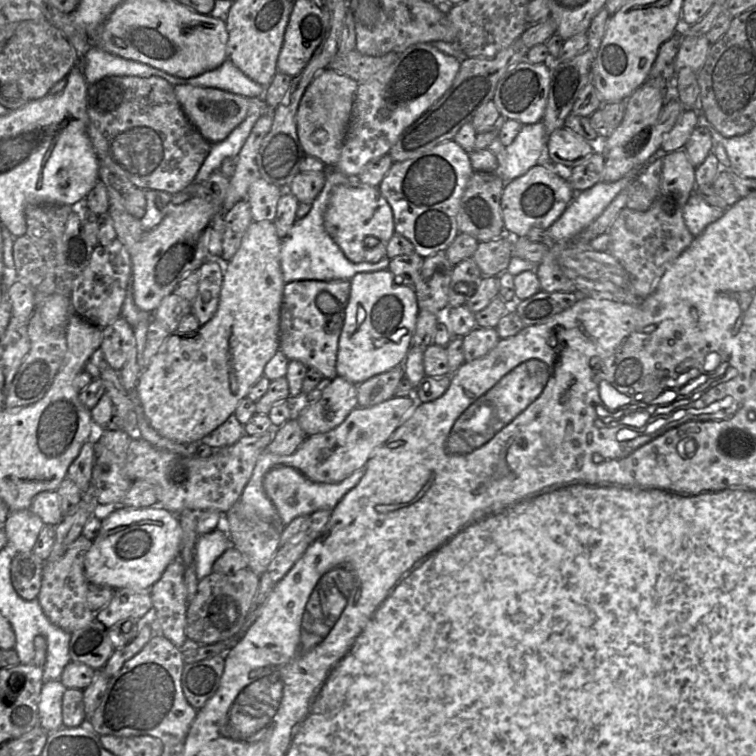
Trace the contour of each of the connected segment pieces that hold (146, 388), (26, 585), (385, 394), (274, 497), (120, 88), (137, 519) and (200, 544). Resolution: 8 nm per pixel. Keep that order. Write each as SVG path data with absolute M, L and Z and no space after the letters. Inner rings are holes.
M253 221L238 251L224 264L224 278L214 316L192 335L171 334L143 369L136 385L137 397L150 425L161 436L179 443L192 443L210 434L235 414L240 401L263 376L266 364L280 350L280 314L285 286L281 245L274 221Z
M32 551L16 553L11 562L11 582L26 601L37 599L42 581L43 560Z
M398 366L357 385L358 406L371 407L391 399L403 377L403 366Z
M366 464L339 483L317 483L306 478L300 471L292 467L276 467L266 474L264 478L264 489L277 509L282 524L286 527L292 520L299 516L310 516L319 510L332 512L339 501L358 484L365 472ZM292 497L294 497L294 503L289 504L287 500Z
M108 76L88 84L87 116L88 136L100 163L139 189L163 191L171 195L184 191L194 182L211 150L212 144L185 115L176 98L174 87L158 76Z
M122 505L114 506L112 509L102 508L103 510L107 510L107 516L101 520L101 528L98 536L92 540L92 546L86 554L84 561L84 569L85 575L90 584L96 585L105 585L113 588L114 590L120 588L132 588L136 590L150 590L151 587L161 578L163 572L167 568L167 566L179 556L180 554L180 546L182 541L182 528L180 522L178 520L179 514L173 514L169 510L165 508L130 508Z
M223 528L201 535L196 542L196 573L199 581L212 573L214 562L230 546L228 534Z

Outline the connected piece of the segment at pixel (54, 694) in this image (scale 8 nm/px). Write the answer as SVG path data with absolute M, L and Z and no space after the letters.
M60 680L43 683L38 704L39 725L48 732L64 727L62 700L65 690Z

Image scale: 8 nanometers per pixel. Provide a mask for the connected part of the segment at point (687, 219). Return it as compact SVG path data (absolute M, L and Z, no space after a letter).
M693 193L684 207L683 219L689 232L696 237L700 235L709 224L722 217L724 212L725 210L709 205Z

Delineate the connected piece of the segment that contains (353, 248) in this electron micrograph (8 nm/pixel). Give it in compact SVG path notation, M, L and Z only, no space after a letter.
M353 179L347 184L335 186L324 215L324 227L330 237L353 263L365 262L364 239L377 237L387 244L395 233L393 211L379 190L379 186L370 186Z

